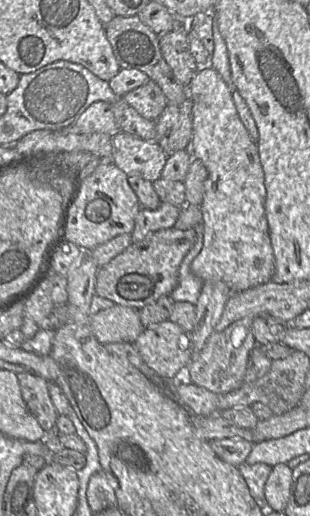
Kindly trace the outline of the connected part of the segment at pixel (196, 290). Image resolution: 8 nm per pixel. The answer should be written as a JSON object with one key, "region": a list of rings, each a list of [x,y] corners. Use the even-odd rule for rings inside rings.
{"region":[[[202,227],[198,228],[198,234],[194,249],[184,257],[178,275],[178,283],[169,297],[174,301],[187,301],[196,304],[200,296],[203,282],[191,272],[191,263],[199,254],[203,245]]]}

